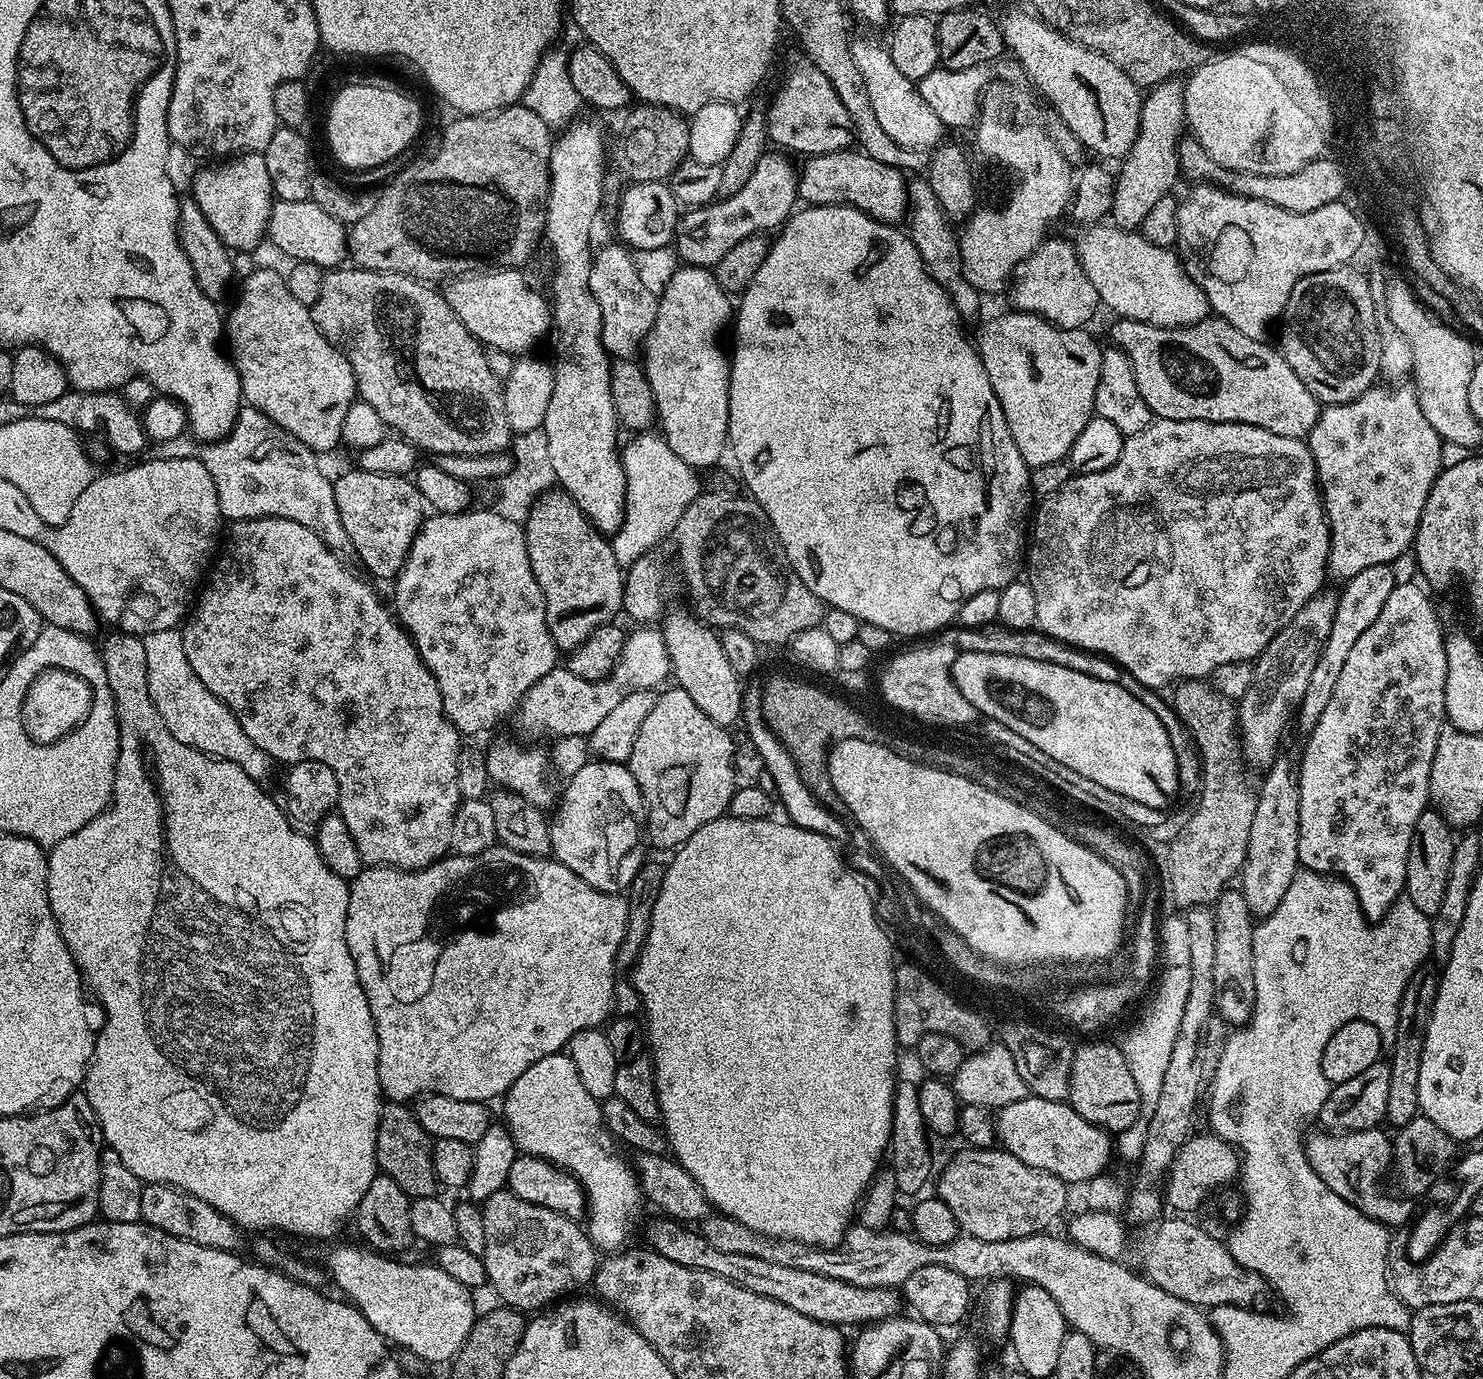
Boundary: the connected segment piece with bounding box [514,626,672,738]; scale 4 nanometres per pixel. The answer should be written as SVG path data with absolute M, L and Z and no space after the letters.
M652 626L637 628L640 628L637 632L629 631L627 633L620 660L612 667L612 675L603 676L601 680L587 680L578 678L578 674L574 674L566 666L557 666L550 670L550 674L546 674L546 678L538 678L538 682L534 682L534 686L530 686L530 690L526 690L526 694L514 709L517 730L526 736L557 738L580 735L589 737L594 726L598 726L598 722L602 722L602 718L606 718L606 714L610 714L610 710L614 710L614 706L618 706L618 702L622 702L622 698L626 698L626 694L634 694L638 690L659 689L661 687L659 684L664 679L669 679L672 671L672 664L668 660L668 651L664 645L663 631L656 629L655 632Z

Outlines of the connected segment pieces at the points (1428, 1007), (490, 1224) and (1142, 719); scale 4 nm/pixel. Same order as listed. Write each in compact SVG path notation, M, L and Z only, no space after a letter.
M1421 966L1418 970L1414 972L1412 977L1406 982L1406 990L1402 990L1402 998L1400 999L1400 1009L1398 1010L1398 1026L1396 1027L1396 1033L1394 1034L1394 1042L1390 1045L1390 1052L1392 1052L1392 1057L1387 1057L1386 1062L1390 1066L1390 1095L1386 1101L1386 1120L1390 1125L1393 1124L1393 1129L1399 1130L1404 1127L1404 1125L1411 1122L1420 1112L1420 1103L1418 1102L1418 1069L1422 1066L1422 1050L1426 1046L1426 1030L1430 1026L1430 1018L1432 1017L1432 1007L1436 1001L1436 995L1440 989L1440 977L1438 975L1437 969L1435 967L1428 968L1429 966Z
M507 1190L483 1200L480 1213L486 1232L484 1272L507 1307L532 1314L572 1294L567 1292L593 1283L598 1249L587 1231L569 1216L526 1202Z
M963 651L952 664L952 678L962 695L984 708L984 712L992 712L992 716L1005 720L1011 728L1016 728L1016 732L1028 736L1028 740L1034 741L1043 752L1056 756L1067 770L1078 770L1114 794L1164 810L1175 798L1176 791L1181 791L1178 762L1166 726L1162 726L1156 715L1146 710L1134 694L1122 690L1120 684L1102 682L1102 678L1054 662L1034 662L1034 658L1018 658L1010 654Z

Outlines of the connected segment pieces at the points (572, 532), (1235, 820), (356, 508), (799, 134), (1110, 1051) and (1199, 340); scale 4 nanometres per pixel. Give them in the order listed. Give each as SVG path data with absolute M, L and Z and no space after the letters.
M549 490L535 499L528 518L522 524L530 566L546 602L546 626L557 649L571 650L579 646L601 624L611 624L624 607L625 573L614 558L611 539L597 532L596 527L563 490Z
M1200 678L1183 679L1171 689L1171 692L1170 703L1176 709L1178 718L1182 718L1182 722L1190 730L1198 746L1202 769L1202 783L1198 789L1200 801L1197 802L1192 817L1188 816L1185 819L1184 828L1177 834L1176 840L1168 844L1170 874L1166 878L1166 884L1172 891L1173 902L1181 908L1180 910L1187 910L1211 905L1220 897L1220 893L1239 877L1250 842L1250 826L1254 822L1257 789L1253 785L1251 788L1247 778L1244 777L1245 765L1242 763L1242 749L1238 735L1237 705L1224 697L1221 692L1216 691L1211 683Z
M353 470L335 477L332 489L355 559L364 563L363 571L369 577L395 581L420 525L426 519L426 505L415 483L407 475L391 476Z
M800 58L785 74L772 105L766 108L766 119L769 141L777 149L789 153L801 152L801 157L804 158L843 152L851 149L854 144L852 123L850 114L846 114L846 106L842 106L838 94L834 94L830 78L826 78L826 74L822 74L822 70L818 70L818 66L814 66L806 58Z
M1102 1038L1085 1039L1088 1041L1072 1053L1067 1103L1075 1112L1082 1114L1086 1122L1103 1128L1109 1134L1119 1134L1127 1128L1135 1129L1136 1119L1141 1119L1142 1113L1134 1074L1130 1074L1130 1066L1126 1066L1119 1043L1098 1039Z
M1207 318L1186 328L1160 328L1117 319L1111 343L1128 355L1146 406L1161 420L1249 424L1299 440L1318 422L1322 405L1290 370L1286 358L1264 340L1246 338L1230 322Z

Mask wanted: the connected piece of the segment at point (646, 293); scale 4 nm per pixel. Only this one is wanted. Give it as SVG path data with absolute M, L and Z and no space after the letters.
M621 243L610 244L593 255L590 288L598 301L602 315L603 346L611 357L631 359L635 357L650 328L657 318L659 297L639 281L631 251Z

